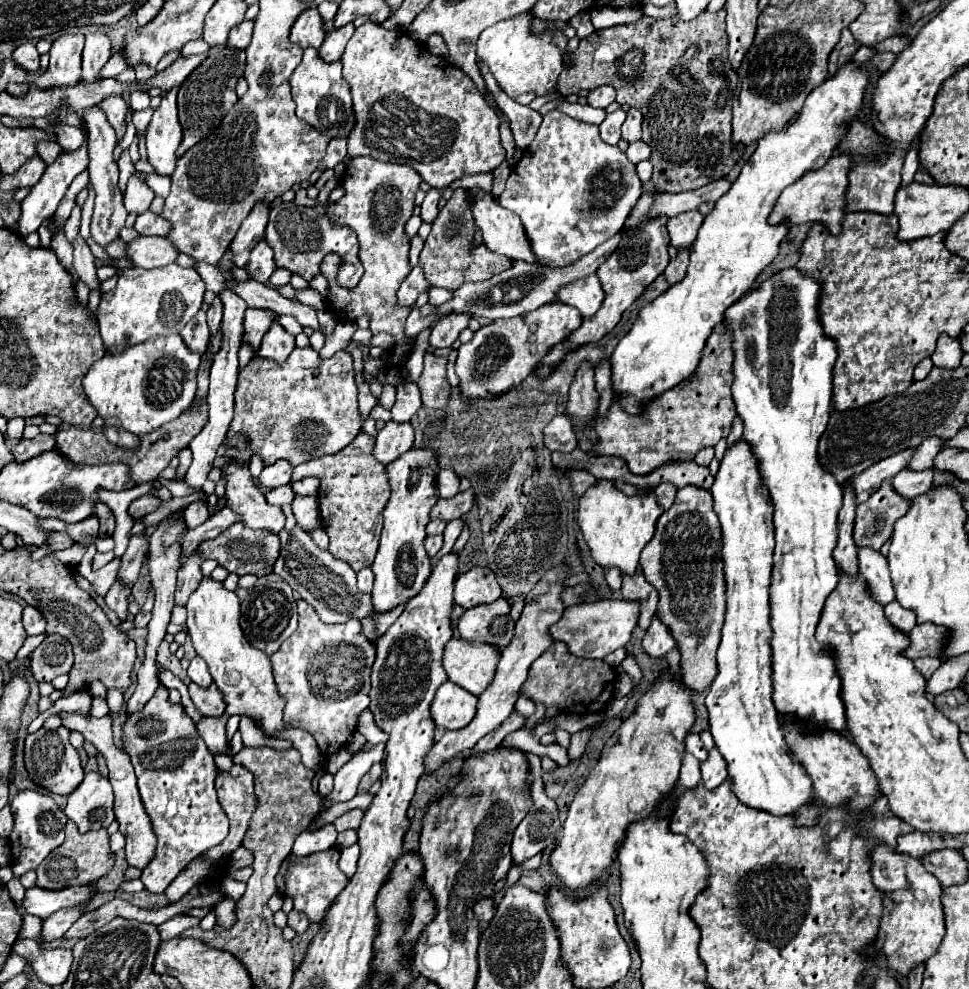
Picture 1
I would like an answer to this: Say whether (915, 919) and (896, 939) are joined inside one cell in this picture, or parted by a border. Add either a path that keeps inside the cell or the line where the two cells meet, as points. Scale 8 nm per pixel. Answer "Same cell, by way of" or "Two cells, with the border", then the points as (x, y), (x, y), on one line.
Same cell, by way of (909, 929)

